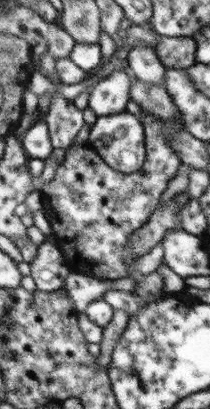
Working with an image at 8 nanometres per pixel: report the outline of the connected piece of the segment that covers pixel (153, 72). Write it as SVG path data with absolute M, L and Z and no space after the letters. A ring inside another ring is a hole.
M143 41L128 53L128 69L131 75L139 78L142 82L164 87L166 67L157 57L156 49Z

